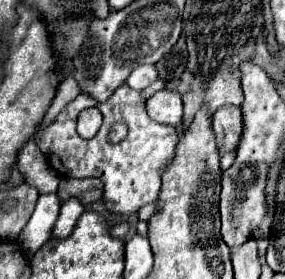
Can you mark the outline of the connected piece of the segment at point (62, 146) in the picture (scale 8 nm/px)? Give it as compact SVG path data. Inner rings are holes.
M126 83L120 85L108 101L96 105L96 99L82 93L70 105L62 109L62 113L54 119L50 127L40 131L36 137L40 151L46 155L48 163L62 177L98 177L104 183L104 203L108 211L132 215L146 203L156 203L162 187L162 173L168 169L174 159L174 149L178 145L178 131L170 125L160 125L152 121L146 113L146 99L142 91L130 89ZM98 107L102 111L102 127L92 139L82 139L76 133L76 119L82 109ZM116 123L124 123L128 127L126 139L120 143L110 141L110 129Z

